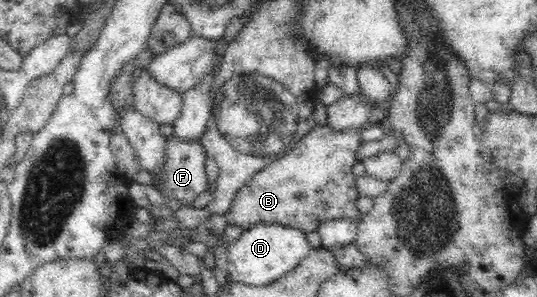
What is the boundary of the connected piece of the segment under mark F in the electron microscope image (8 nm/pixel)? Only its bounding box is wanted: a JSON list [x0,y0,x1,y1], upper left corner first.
[153,133,208,207]

